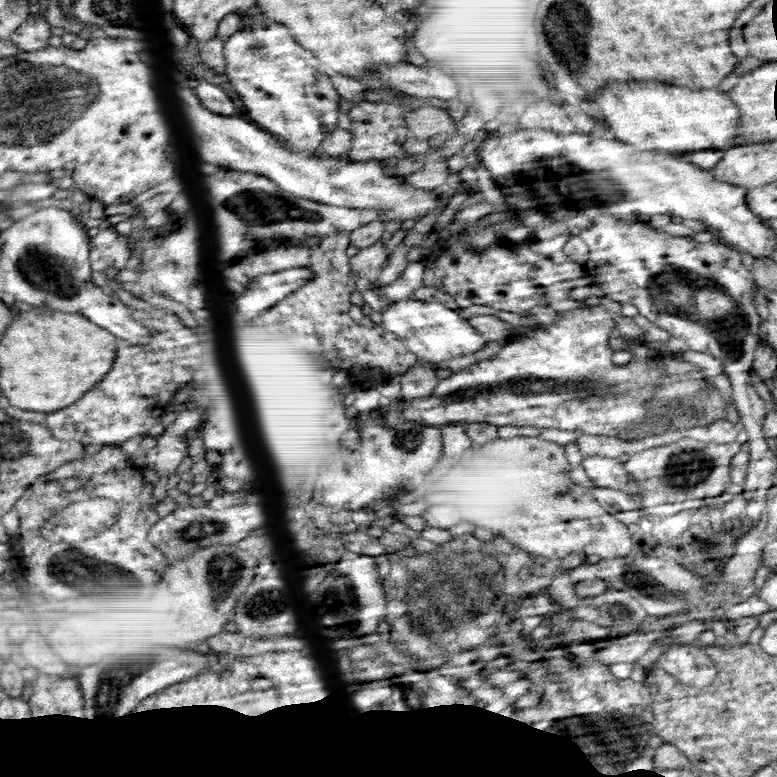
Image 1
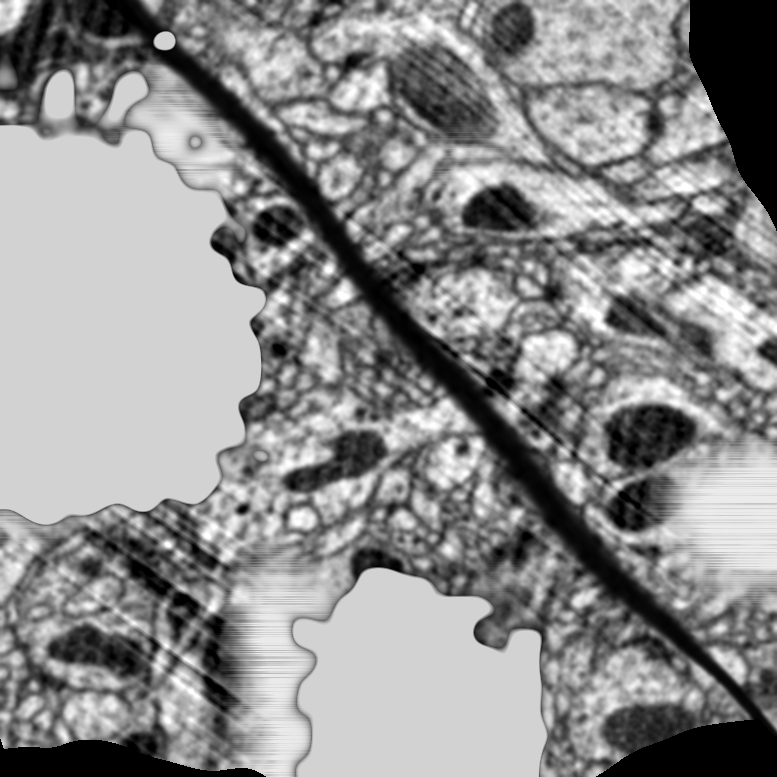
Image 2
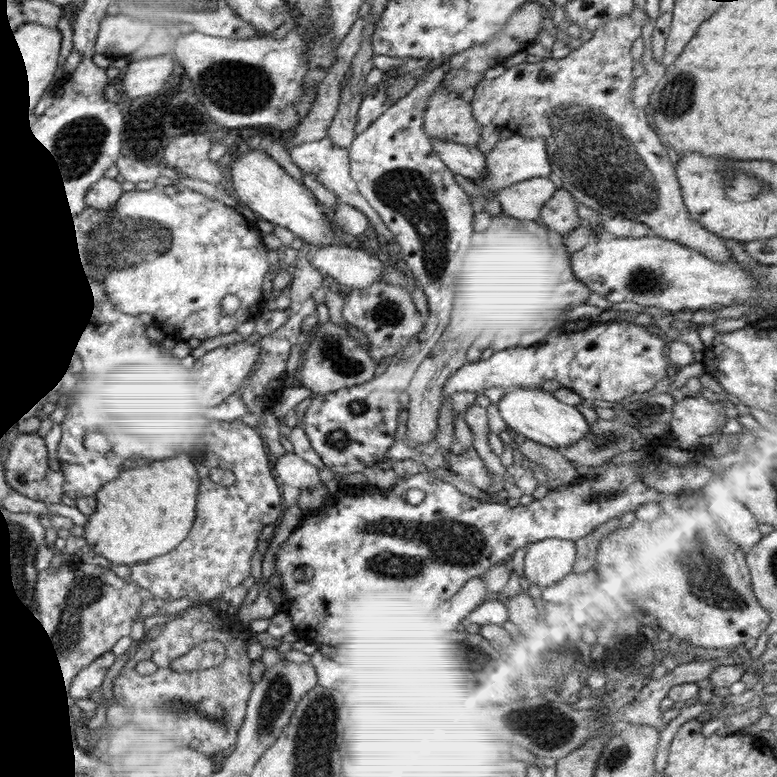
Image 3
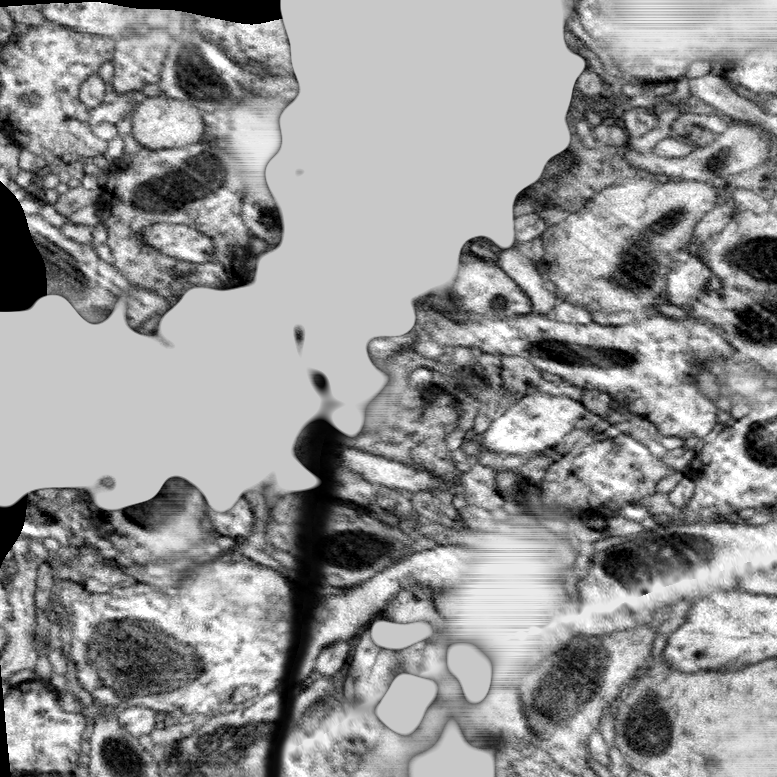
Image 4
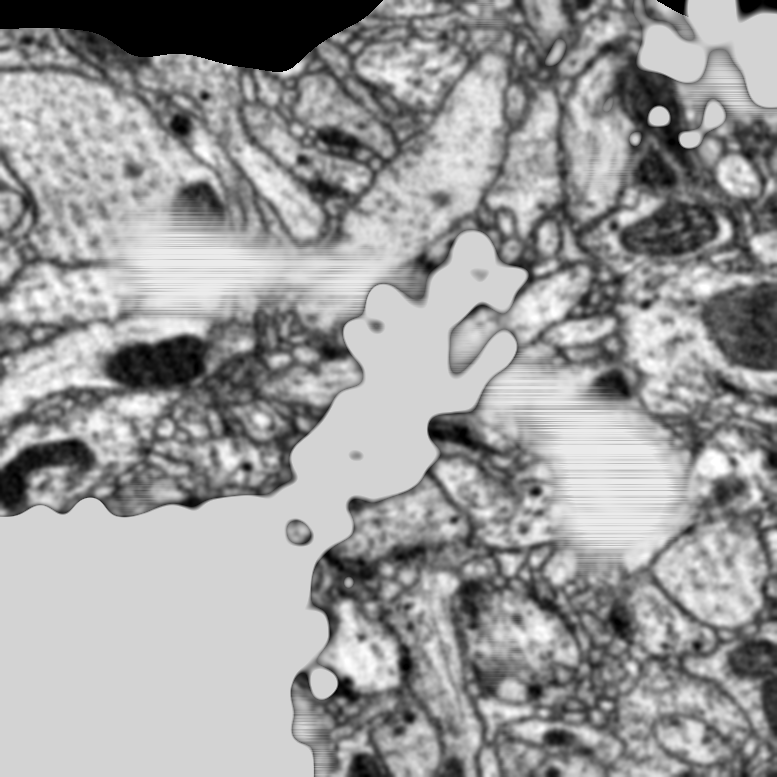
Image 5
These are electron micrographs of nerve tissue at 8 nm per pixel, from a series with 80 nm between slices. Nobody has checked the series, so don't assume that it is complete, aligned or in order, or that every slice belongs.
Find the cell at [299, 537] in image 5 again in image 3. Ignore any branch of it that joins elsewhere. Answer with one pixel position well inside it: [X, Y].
[533, 413]

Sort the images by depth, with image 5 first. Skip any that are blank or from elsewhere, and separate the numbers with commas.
5, 1, 4, 2, 3

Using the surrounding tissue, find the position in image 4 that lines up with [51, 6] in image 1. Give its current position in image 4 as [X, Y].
[153, 752]

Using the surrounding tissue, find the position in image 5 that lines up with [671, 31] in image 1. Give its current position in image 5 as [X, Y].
[89, 206]

